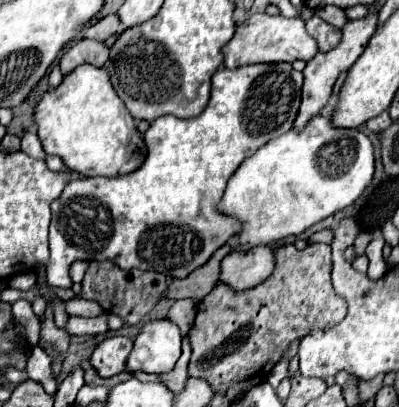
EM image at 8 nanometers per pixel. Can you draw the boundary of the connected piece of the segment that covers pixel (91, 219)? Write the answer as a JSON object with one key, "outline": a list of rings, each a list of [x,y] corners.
{"outline":[[[290,63],[244,65],[238,69],[218,69],[212,77],[210,103],[192,119],[166,115],[152,121],[144,133],[148,143],[148,159],[130,175],[124,177],[90,177],[72,179],[64,193],[52,203],[50,223],[50,259],[46,263],[46,279],[52,287],[70,287],[68,269],[76,259],[82,261],[114,261],[120,269],[160,271],[172,279],[184,279],[194,269],[208,263],[212,253],[228,239],[240,233],[242,223],[218,211],[226,183],[240,163],[254,155],[264,143],[292,129],[300,107],[302,73]]]}

